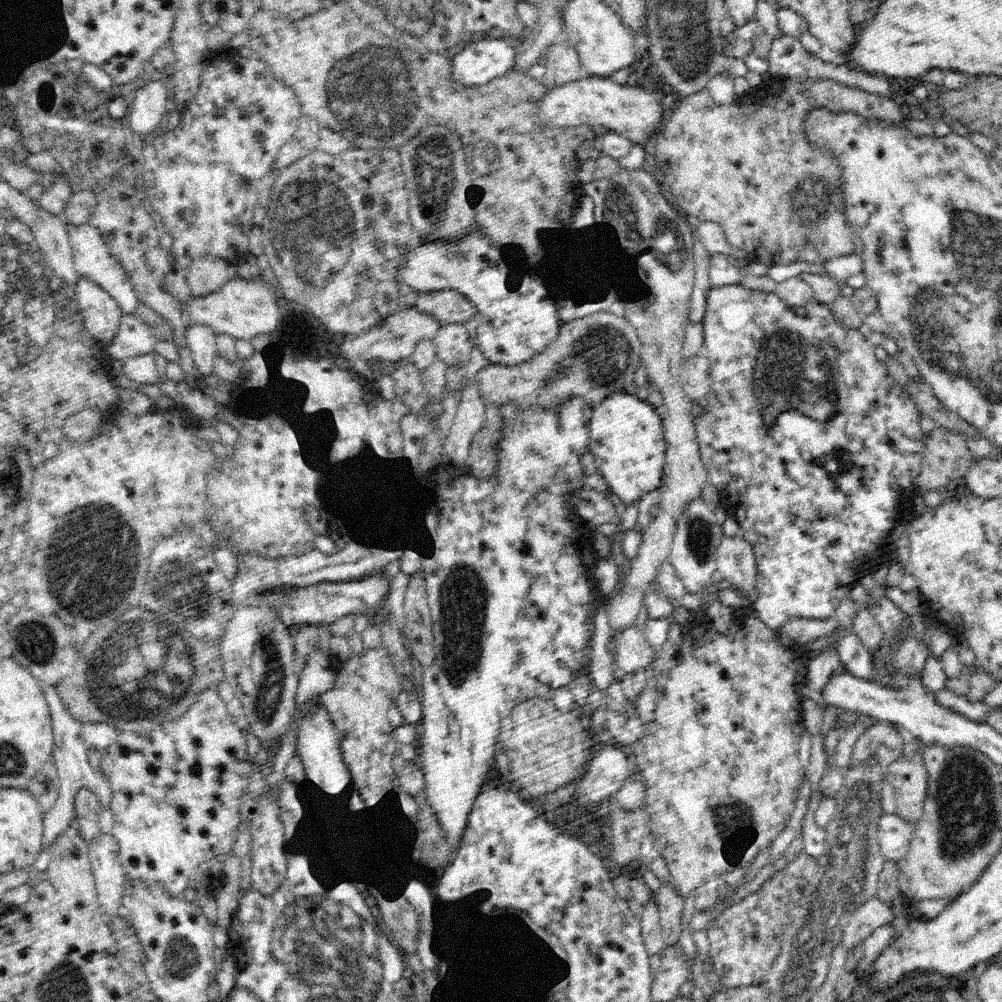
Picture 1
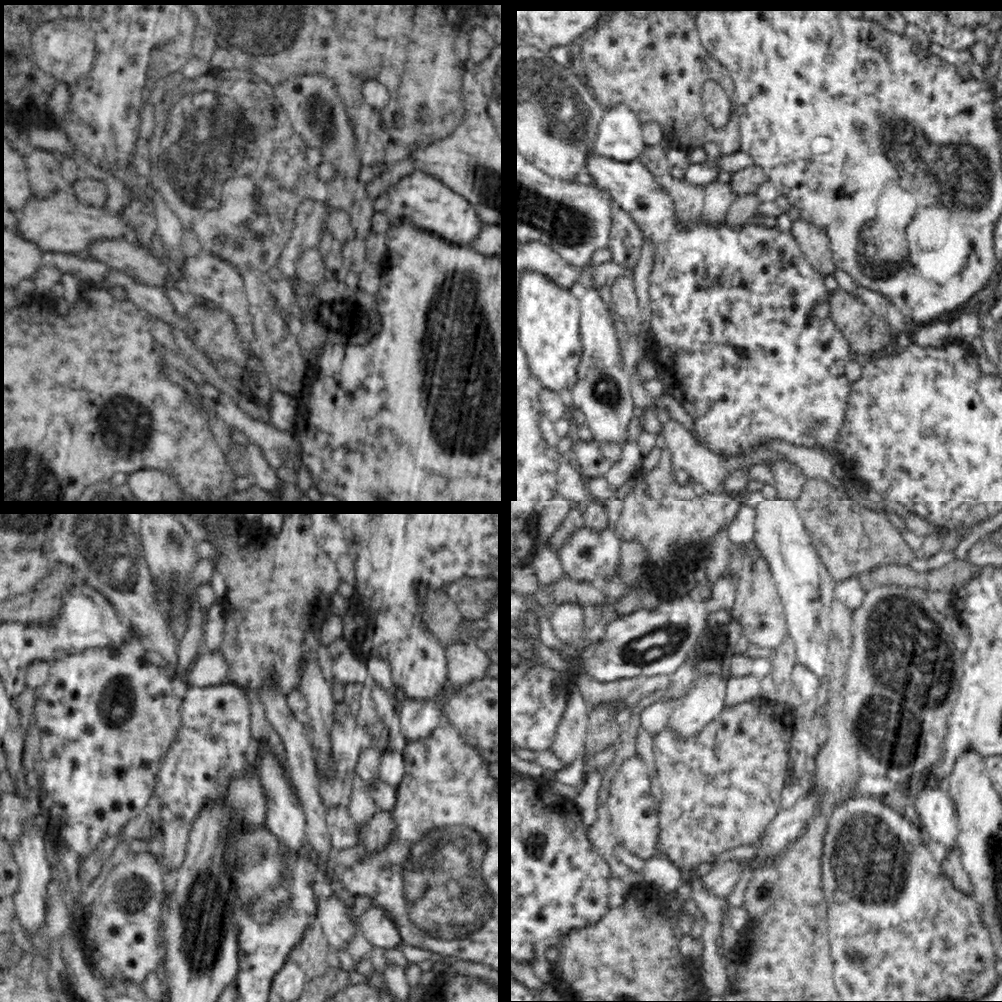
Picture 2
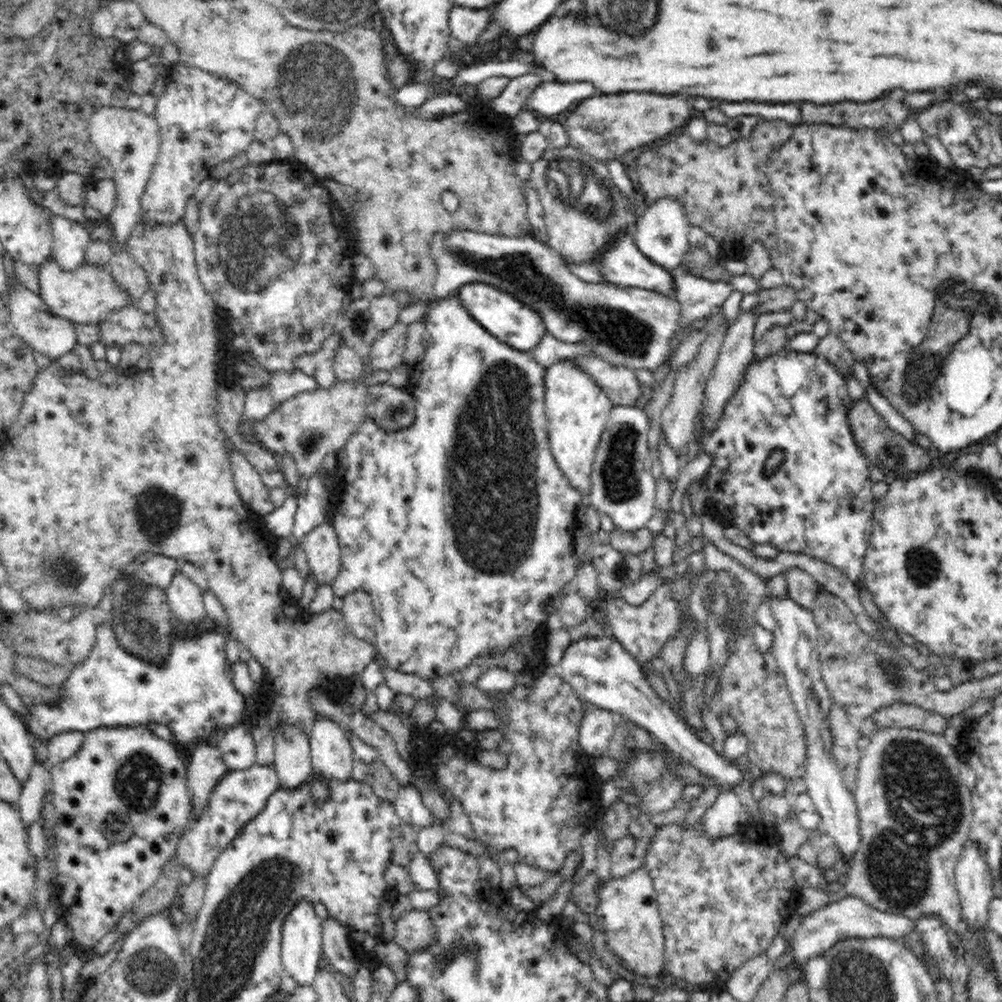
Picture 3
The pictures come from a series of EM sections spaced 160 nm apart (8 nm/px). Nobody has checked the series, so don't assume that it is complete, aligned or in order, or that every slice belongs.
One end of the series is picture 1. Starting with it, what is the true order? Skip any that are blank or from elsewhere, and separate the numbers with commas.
1, 2, 3

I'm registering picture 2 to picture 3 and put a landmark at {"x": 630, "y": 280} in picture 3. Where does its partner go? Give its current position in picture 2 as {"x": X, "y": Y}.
{"x": 592, "y": 168}

